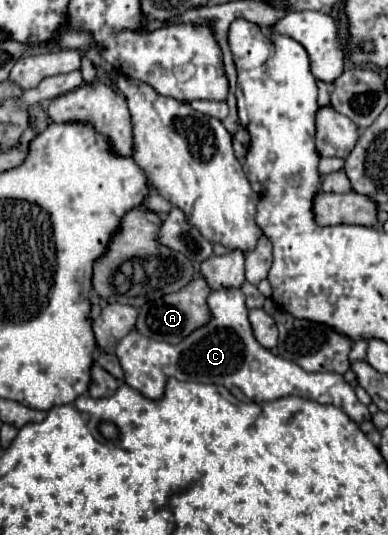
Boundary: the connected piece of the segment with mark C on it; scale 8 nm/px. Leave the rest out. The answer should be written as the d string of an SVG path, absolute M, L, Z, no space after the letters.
M239 288L213 290L207 296L207 306L211 310L211 320L199 330L193 330L179 344L157 342L153 338L141 336L137 330L131 330L115 346L115 354L125 372L125 382L131 388L139 390L143 396L157 400L163 396L167 378L173 376L177 380L187 380L197 384L219 384L229 388L233 394L241 390L245 398L253 402L271 402L283 396L299 396L299 398L315 400L319 404L333 404L341 408L357 424L371 420L367 406L357 400L355 390L351 388L351 384L345 382L341 374L305 372L299 364L279 358L273 352L265 350L251 332L245 298Z

